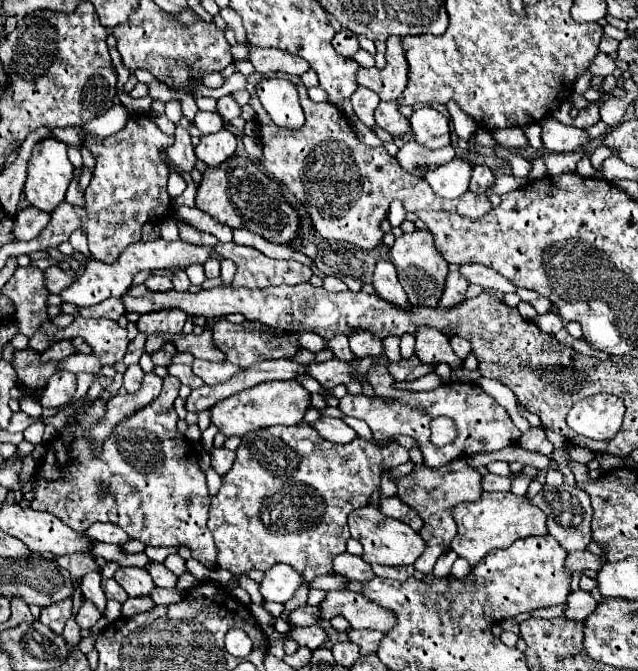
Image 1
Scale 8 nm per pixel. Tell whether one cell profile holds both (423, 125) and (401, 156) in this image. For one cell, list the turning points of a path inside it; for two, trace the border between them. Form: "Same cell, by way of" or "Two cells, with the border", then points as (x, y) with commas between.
Two cells, with the border (412, 140), (414, 140), (414, 142), (417, 142), (418, 144), (421, 144), (422, 146), (428, 147), (430, 150), (442, 149), (450, 145)

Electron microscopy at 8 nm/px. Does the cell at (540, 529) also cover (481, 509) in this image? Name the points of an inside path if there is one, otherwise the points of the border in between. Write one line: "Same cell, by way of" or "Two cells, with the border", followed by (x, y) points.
Same cell, by way of (508, 514)

